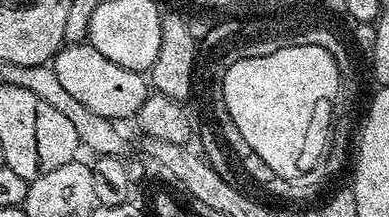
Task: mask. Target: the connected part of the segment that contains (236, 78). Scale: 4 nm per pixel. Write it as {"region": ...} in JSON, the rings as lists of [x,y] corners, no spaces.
{"region":[[[305,44],[299,49],[282,48],[266,56],[240,60],[221,77],[224,104],[236,128],[240,128],[240,136],[248,140],[252,152],[256,152],[256,156],[260,156],[260,160],[264,160],[279,179],[290,180],[298,174],[298,170],[306,170],[306,166],[322,154],[322,142],[326,142],[326,138],[322,138],[320,132],[326,130],[330,94],[334,94],[334,66],[330,66],[330,58],[326,58],[322,50],[309,50]]]}

